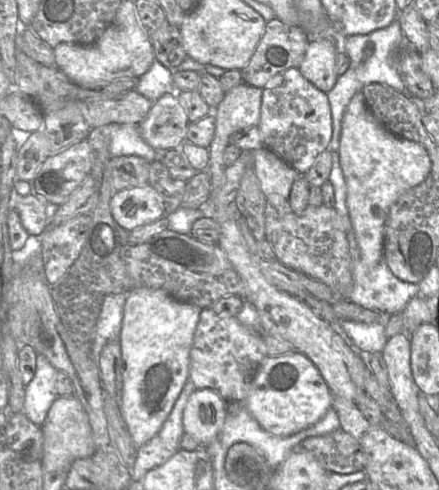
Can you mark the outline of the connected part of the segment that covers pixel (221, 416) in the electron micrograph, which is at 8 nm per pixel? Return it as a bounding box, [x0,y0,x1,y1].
[183,388,226,446]

